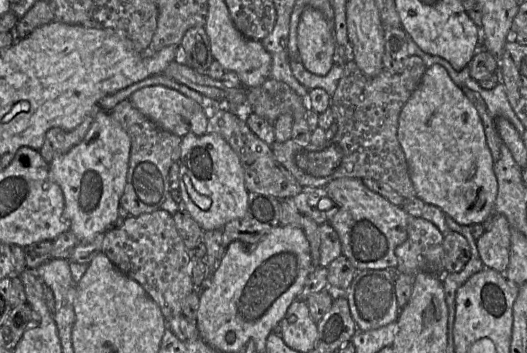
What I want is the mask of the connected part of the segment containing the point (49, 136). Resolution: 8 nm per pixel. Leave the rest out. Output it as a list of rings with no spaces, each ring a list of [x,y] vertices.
[[[94,112],[87,115],[83,122],[71,131],[58,127],[50,128],[46,134],[39,152],[43,159],[50,164],[56,157],[70,151],[86,136],[94,119]]]

